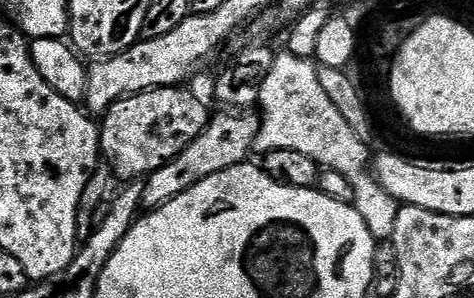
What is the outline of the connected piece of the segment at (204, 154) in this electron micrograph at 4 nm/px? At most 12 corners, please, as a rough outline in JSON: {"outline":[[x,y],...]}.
{"outline":[[220,111],[143,182],[151,211],[245,164],[261,118]]}

